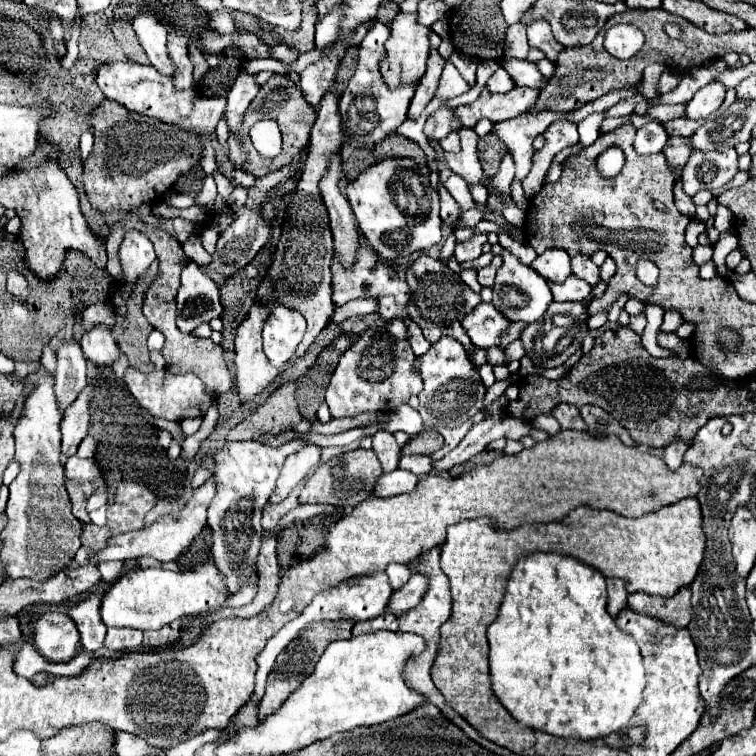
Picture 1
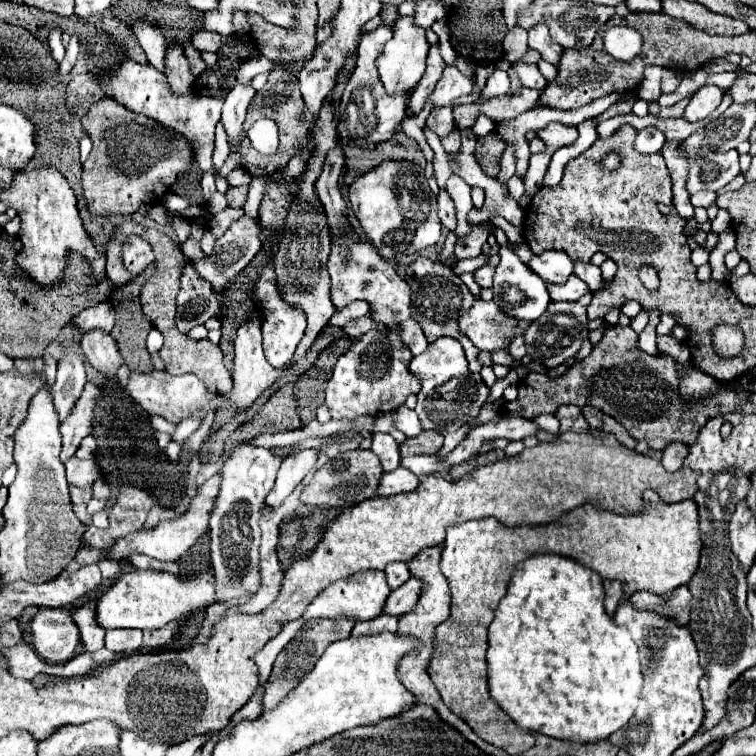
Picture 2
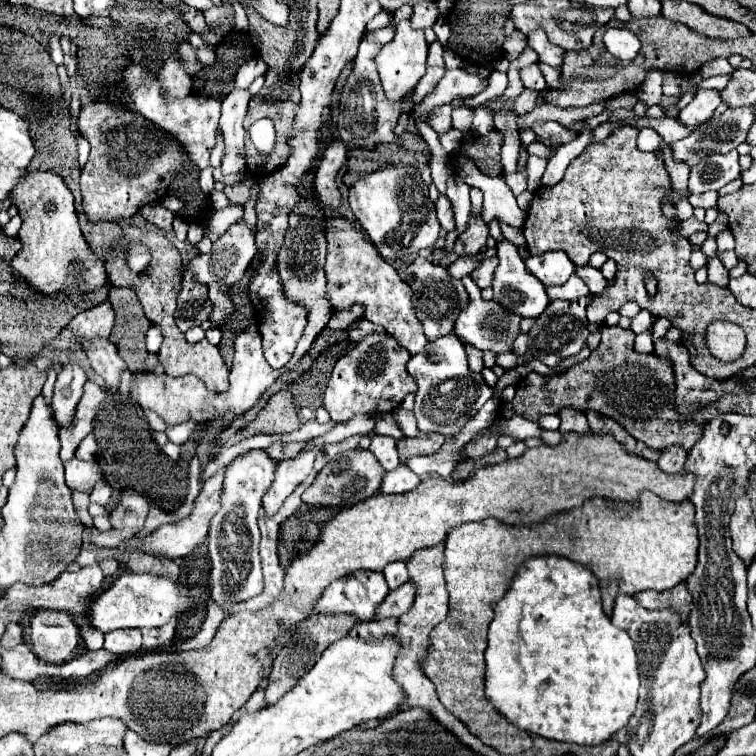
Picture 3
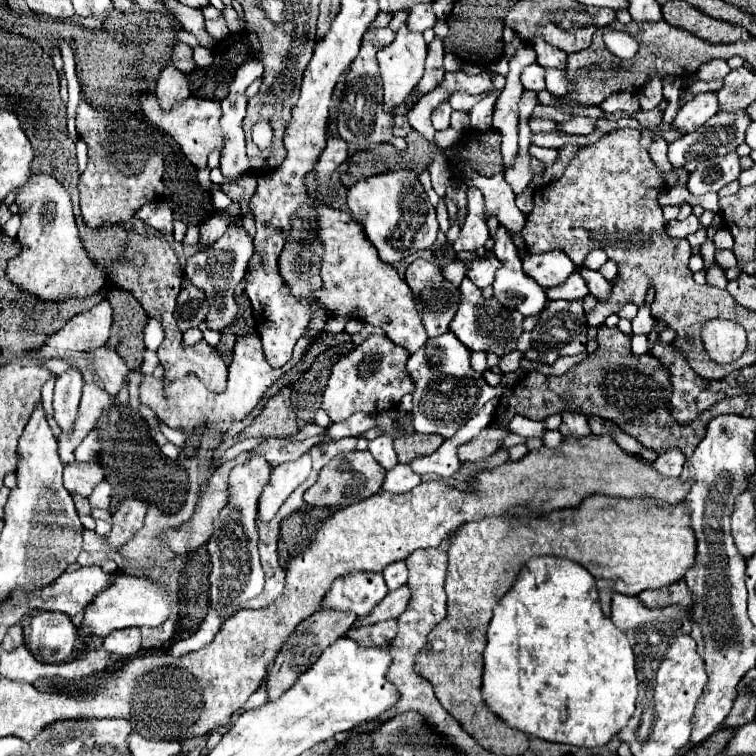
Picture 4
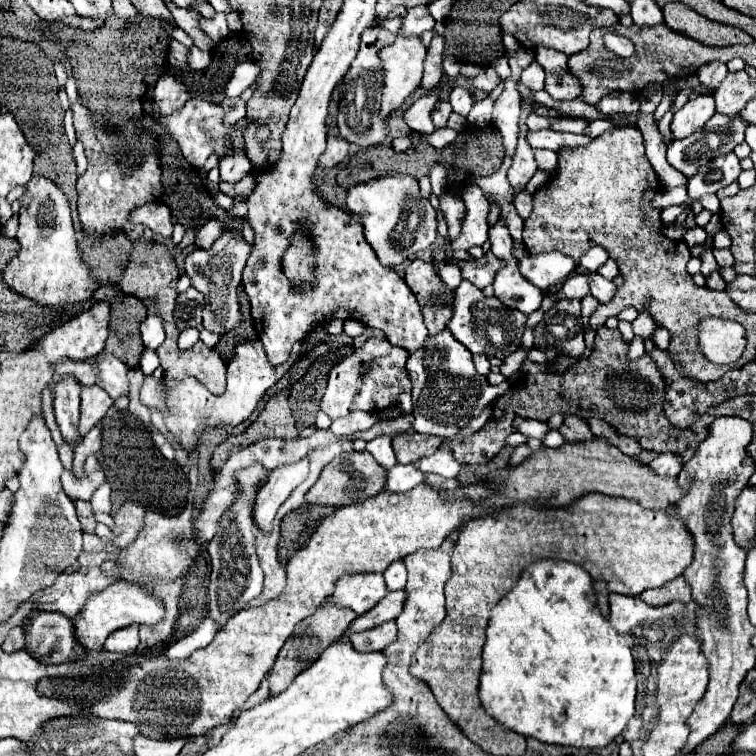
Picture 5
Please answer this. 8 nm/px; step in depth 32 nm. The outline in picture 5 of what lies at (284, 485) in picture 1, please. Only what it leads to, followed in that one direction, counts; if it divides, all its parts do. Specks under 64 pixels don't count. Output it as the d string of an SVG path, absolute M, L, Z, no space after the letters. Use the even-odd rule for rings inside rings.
M306 456L298 462L278 466L274 472L270 472L268 482L260 488L254 504L254 522L258 528L262 528L264 532L270 528L282 502L290 496L290 492L298 484L302 484L308 478L308 470L310 470L310 458Z

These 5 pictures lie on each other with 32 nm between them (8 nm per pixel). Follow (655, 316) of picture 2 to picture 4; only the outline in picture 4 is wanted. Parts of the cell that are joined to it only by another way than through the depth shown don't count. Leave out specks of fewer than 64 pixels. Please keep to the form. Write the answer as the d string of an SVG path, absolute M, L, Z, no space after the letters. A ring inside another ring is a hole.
M646 334L634 336L634 338L632 338L632 350L634 350L636 356L650 352L650 340L648 340L648 336L646 336Z

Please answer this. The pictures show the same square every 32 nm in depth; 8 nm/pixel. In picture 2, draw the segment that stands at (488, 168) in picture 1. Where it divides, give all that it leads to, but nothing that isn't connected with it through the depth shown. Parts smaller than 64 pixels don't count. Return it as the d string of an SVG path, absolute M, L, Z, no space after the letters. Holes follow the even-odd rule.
M490 132L488 136L478 138L474 154L476 154L484 174L488 174L492 178L498 174L498 170L500 170L500 156L502 156L504 150L506 150L506 142L496 132Z

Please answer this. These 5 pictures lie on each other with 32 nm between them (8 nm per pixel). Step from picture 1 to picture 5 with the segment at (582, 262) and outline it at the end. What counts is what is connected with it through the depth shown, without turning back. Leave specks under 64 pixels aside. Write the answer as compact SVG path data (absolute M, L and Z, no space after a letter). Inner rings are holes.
M584 272L586 278L588 278L588 284L590 284L590 294L600 300L600 302L610 302L612 296L614 296L614 290L616 290L616 284L602 278L598 272Z

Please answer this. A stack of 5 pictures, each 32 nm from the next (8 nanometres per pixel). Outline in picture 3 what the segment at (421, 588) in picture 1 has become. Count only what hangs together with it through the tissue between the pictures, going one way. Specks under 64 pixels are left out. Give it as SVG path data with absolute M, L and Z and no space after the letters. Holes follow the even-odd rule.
M410 580L386 596L386 602L380 606L380 612L376 612L374 618L386 618L386 616L398 618L412 608L414 598L416 598L416 584Z

